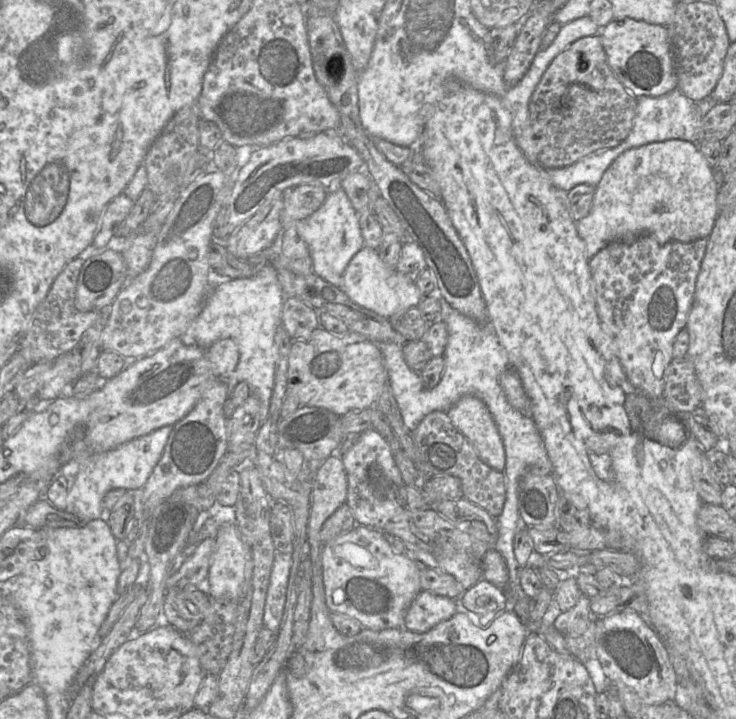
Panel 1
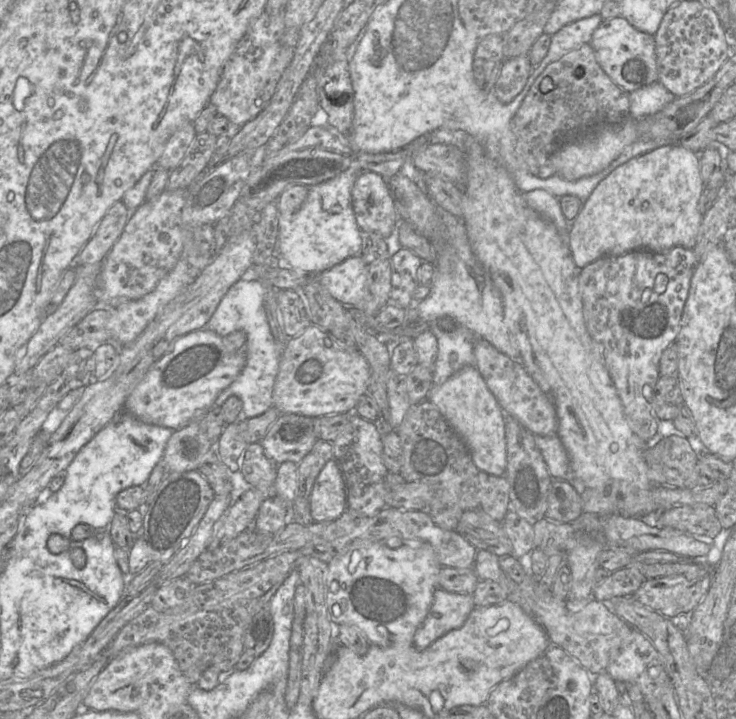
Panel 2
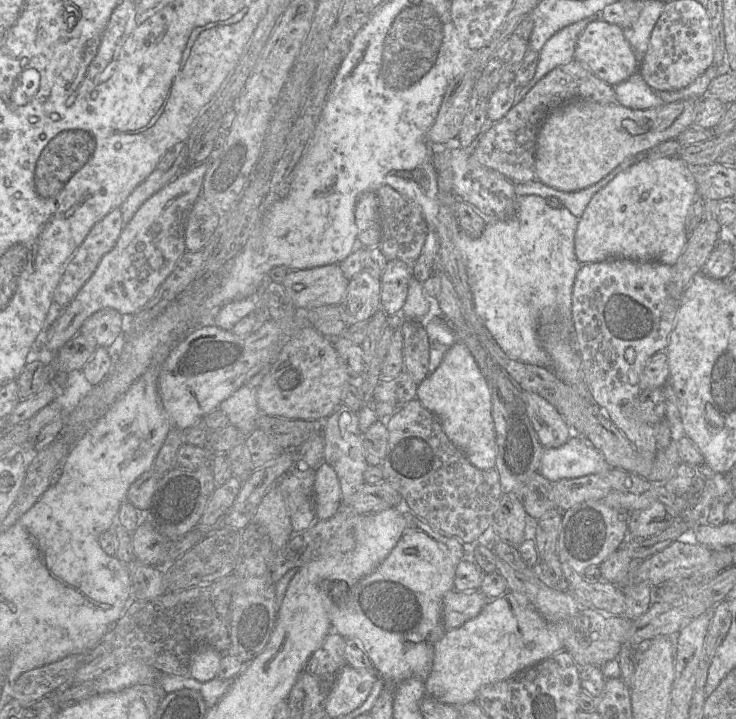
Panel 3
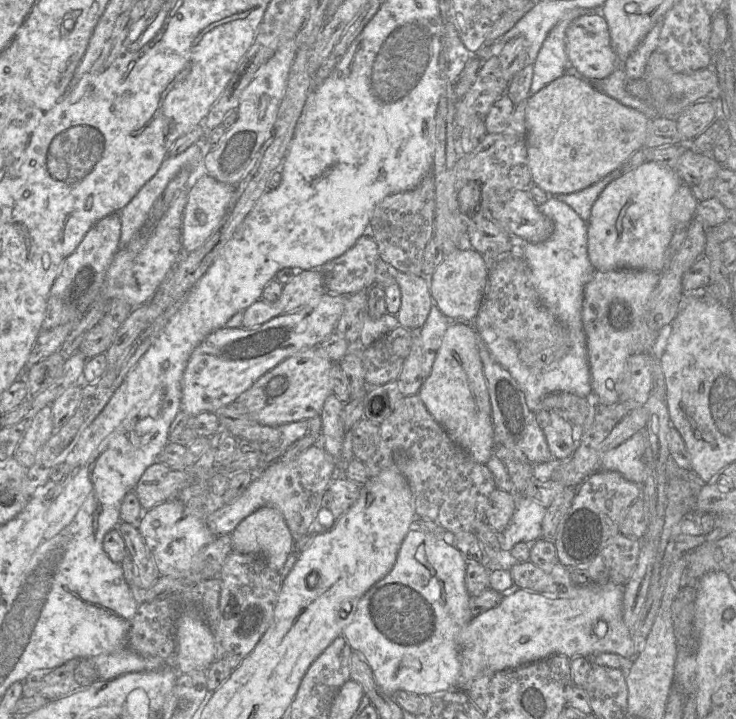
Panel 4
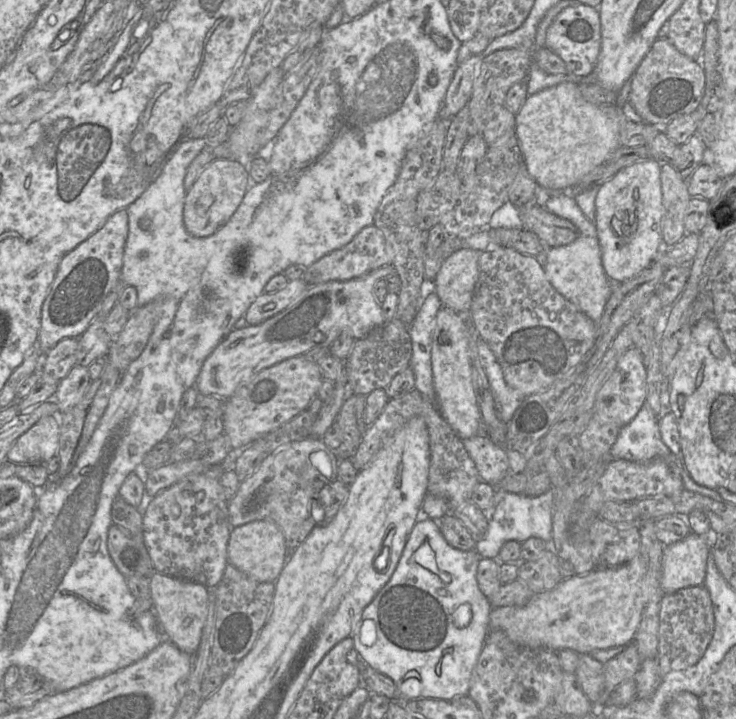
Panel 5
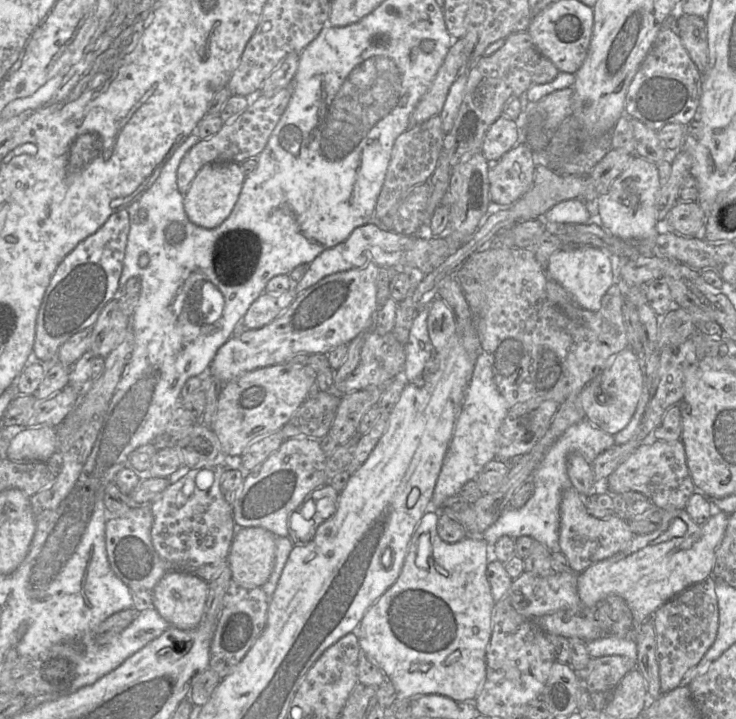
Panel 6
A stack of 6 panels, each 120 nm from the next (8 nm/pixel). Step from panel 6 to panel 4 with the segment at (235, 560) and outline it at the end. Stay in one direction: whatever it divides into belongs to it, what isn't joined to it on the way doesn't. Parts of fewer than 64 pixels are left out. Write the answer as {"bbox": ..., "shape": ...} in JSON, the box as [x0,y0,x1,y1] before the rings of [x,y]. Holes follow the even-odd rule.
{"bbox":[230,506,294,571],"shape":[[[263,506],[247,516],[230,534],[233,551],[261,555],[280,571],[293,551],[294,539],[281,513]]]}

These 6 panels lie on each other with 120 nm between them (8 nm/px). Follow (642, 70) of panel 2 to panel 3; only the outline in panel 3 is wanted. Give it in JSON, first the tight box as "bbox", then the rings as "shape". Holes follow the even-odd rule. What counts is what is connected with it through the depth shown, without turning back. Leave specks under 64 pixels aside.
{"bbox":[574,18,640,87],"shape":[[[602,18],[590,22],[584,28],[576,42],[574,59],[613,87],[628,79],[635,72],[639,72],[640,67],[640,63],[626,39],[624,29]]]}

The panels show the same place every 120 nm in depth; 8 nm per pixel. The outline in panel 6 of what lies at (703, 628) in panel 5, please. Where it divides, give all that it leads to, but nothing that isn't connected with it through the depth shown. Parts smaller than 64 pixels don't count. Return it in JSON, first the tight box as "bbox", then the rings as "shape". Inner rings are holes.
{"bbox":[652,576,718,693],"shape":[[[710,576],[690,586],[660,606],[652,616],[662,693],[680,686],[685,673],[700,662],[716,638],[718,603],[715,581],[714,577]]]}

